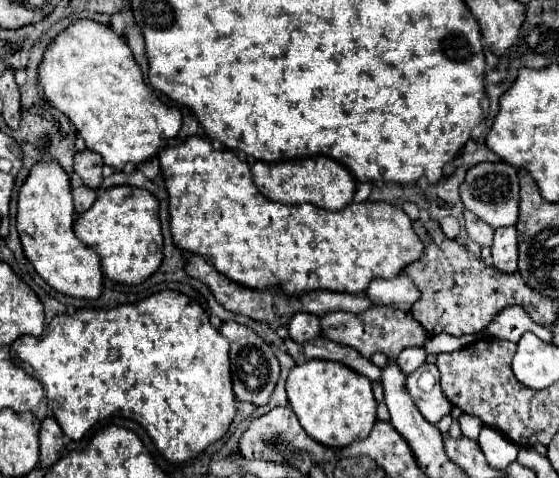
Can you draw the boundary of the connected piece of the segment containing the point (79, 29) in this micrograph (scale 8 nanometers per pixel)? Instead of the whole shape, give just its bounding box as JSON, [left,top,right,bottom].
[37,19,181,171]

